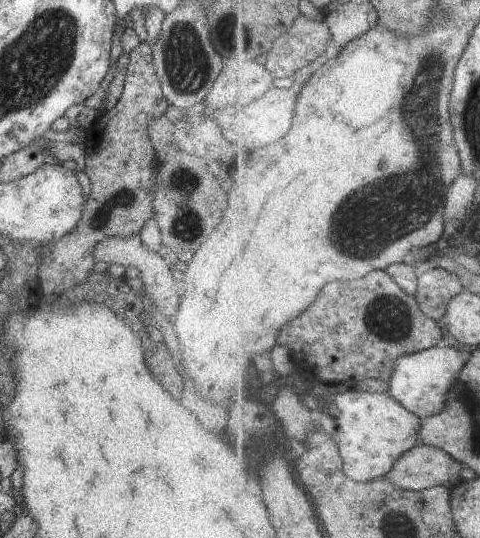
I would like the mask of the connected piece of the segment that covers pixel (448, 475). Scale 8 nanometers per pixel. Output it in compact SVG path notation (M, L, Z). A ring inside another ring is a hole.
M419 443L411 451L401 457L400 461L385 477L397 487L404 490L423 491L432 487L443 486L450 490L463 483L462 465L444 449Z

